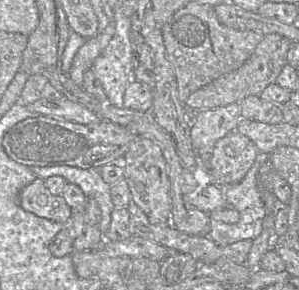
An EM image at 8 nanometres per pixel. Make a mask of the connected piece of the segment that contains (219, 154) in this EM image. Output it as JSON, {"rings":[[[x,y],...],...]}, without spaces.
{"rings":[[[233,130],[215,143],[209,158],[209,178],[204,178],[204,182],[218,186],[240,182],[258,154],[251,139]]]}

